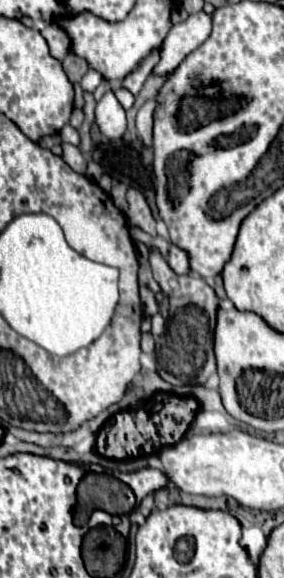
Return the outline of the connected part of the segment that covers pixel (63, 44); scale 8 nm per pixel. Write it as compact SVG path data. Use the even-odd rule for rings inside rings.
M36 21L36 27L38 27L40 33L44 35L44 39L48 41L50 53L52 53L56 59L64 59L64 57L70 53L72 41L70 41L70 37L66 35L66 31L62 31L60 27L56 27L54 23L44 23L44 21Z

